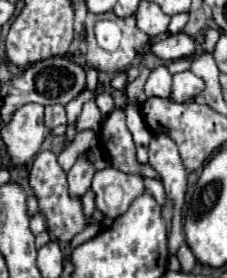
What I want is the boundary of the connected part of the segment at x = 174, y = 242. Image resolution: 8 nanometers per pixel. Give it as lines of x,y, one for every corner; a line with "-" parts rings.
157,134
149,142
149,164
161,174
165,194
169,190
169,198
173,203
173,219
168,234
168,250
175,255
184,243
182,226
182,210
187,194
187,168
181,162
181,154
177,144
167,134

